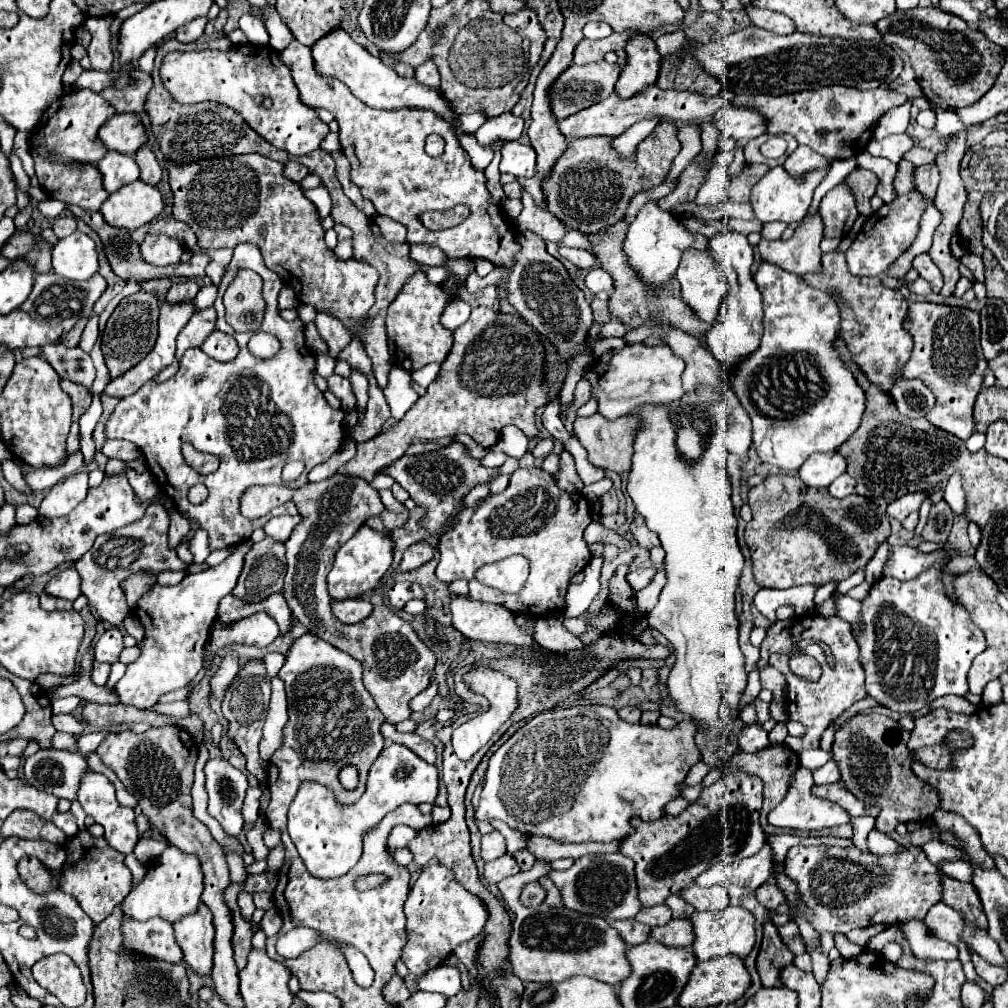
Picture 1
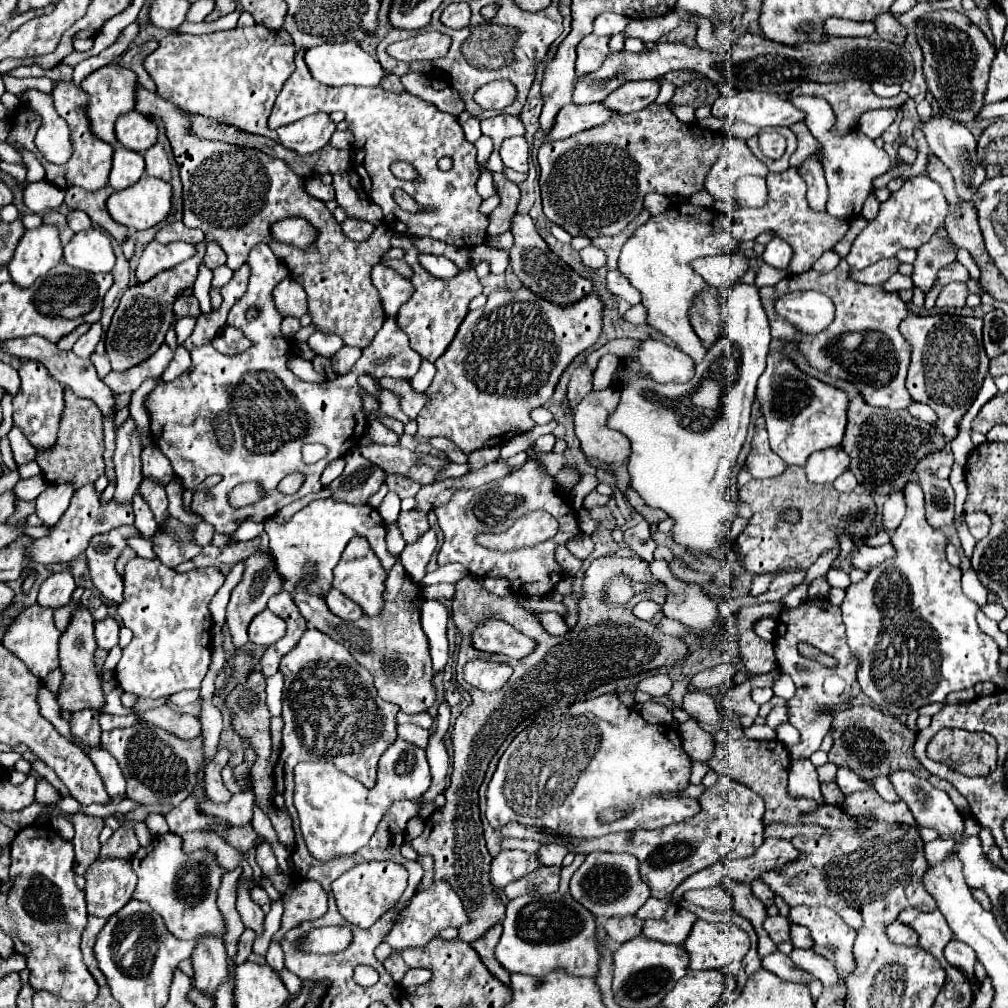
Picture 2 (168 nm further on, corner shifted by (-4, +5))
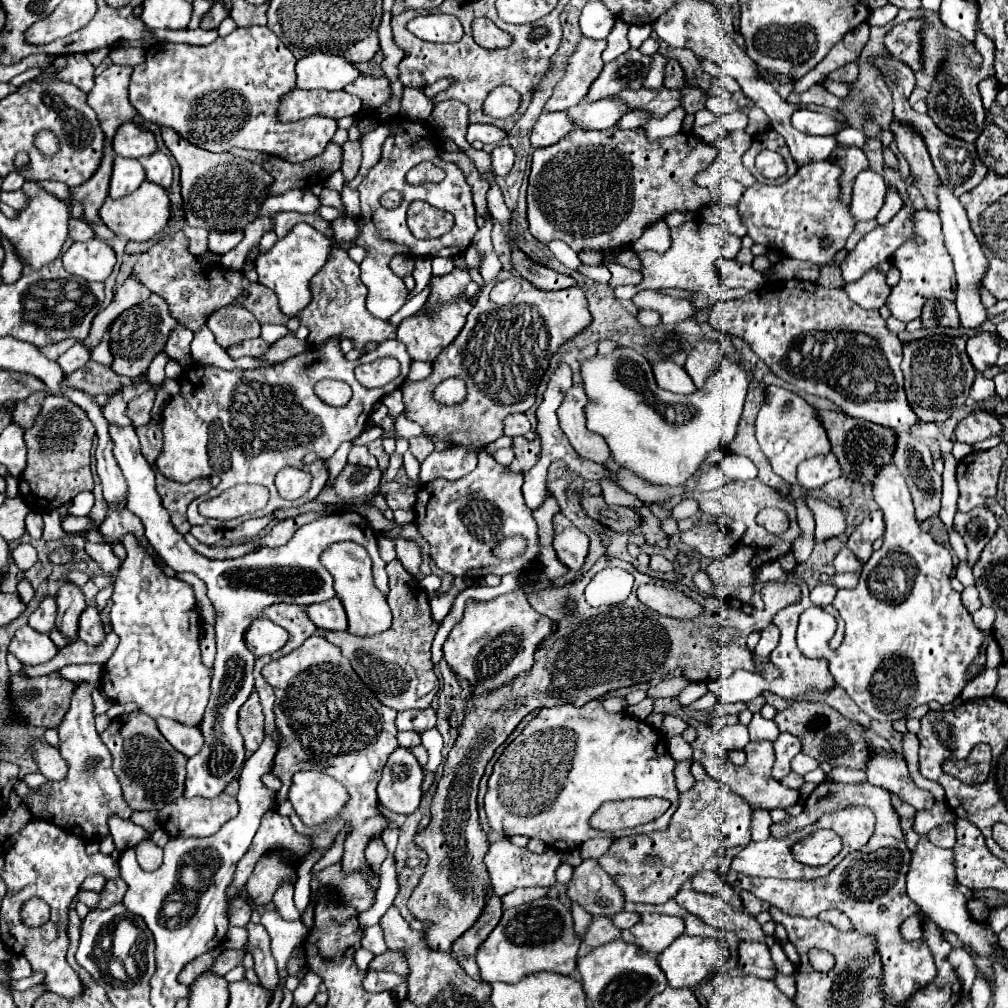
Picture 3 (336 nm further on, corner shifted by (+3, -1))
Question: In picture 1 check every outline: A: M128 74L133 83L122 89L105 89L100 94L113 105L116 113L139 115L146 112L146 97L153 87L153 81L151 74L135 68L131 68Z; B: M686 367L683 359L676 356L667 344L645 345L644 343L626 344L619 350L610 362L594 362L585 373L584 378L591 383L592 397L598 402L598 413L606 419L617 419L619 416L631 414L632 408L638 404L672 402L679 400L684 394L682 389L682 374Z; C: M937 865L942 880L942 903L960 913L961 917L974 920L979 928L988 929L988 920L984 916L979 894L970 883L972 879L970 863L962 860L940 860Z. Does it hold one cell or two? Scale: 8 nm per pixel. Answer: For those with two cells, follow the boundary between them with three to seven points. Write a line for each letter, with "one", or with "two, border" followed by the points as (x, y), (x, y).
A: one
B: one
C: two, border (940, 874), (956, 880), (969, 882)

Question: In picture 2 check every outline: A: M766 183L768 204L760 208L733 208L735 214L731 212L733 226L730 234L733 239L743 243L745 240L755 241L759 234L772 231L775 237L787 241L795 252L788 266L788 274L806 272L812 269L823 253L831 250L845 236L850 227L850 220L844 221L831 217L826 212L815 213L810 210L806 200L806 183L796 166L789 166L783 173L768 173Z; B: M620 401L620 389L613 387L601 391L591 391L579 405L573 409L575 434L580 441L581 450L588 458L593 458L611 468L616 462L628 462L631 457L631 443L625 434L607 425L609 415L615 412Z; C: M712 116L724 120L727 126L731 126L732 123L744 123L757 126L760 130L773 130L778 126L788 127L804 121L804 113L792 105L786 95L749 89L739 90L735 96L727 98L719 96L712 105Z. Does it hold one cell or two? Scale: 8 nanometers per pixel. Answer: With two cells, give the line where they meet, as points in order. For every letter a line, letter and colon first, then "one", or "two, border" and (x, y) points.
A: one
B: one
C: one

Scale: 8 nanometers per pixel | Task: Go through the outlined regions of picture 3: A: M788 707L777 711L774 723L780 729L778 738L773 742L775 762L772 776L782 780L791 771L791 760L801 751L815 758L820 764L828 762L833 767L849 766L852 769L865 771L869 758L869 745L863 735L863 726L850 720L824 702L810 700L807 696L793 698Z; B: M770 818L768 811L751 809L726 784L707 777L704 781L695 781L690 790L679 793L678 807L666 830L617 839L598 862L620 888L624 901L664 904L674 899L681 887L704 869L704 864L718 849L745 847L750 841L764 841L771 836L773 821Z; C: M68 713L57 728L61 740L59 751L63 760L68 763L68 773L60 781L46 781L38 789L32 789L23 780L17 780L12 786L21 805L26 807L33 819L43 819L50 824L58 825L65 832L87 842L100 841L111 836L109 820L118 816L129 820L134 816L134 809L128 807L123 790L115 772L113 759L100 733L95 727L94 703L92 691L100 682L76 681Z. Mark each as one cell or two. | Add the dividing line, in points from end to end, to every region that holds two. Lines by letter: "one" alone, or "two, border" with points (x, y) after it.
A: two, border (781, 733), (791, 733), (800, 742), (801, 750)
B: two, border (753, 809), (750, 814), (751, 840)
C: one

